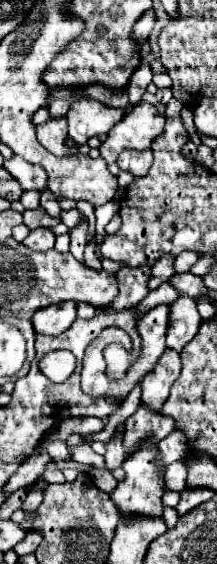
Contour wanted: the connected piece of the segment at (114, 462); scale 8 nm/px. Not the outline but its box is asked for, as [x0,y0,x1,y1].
[105,433,125,471]

